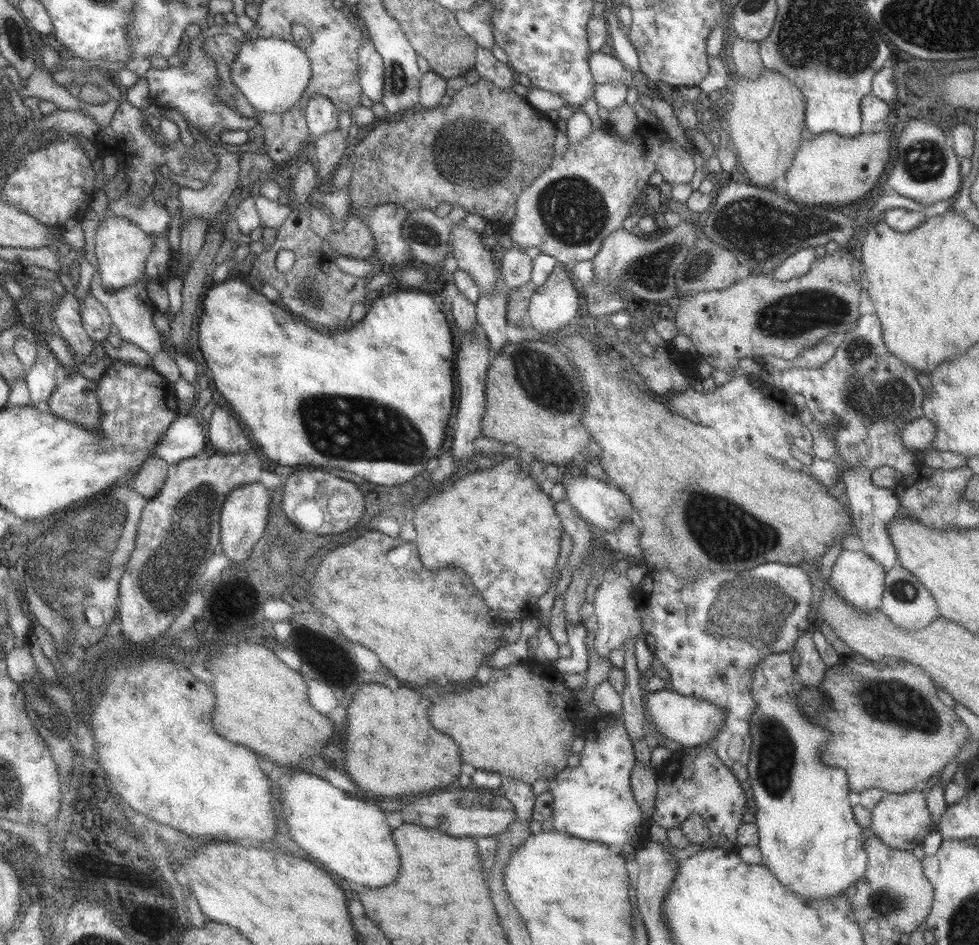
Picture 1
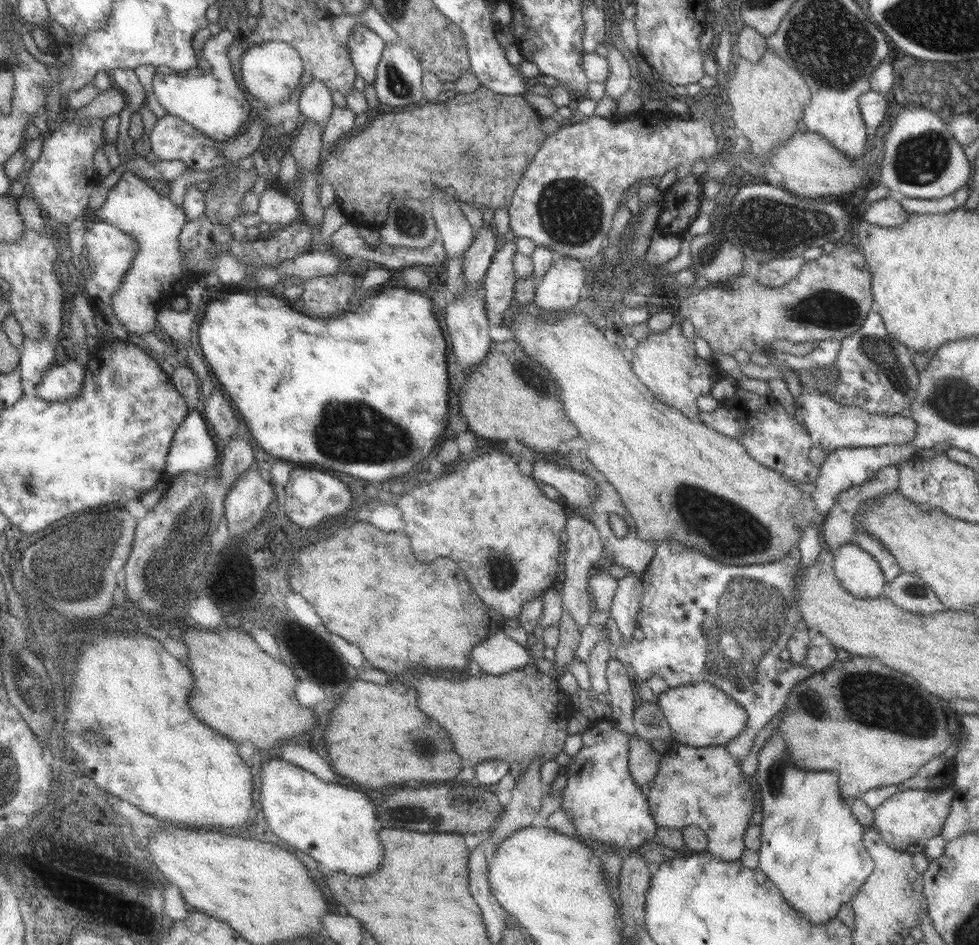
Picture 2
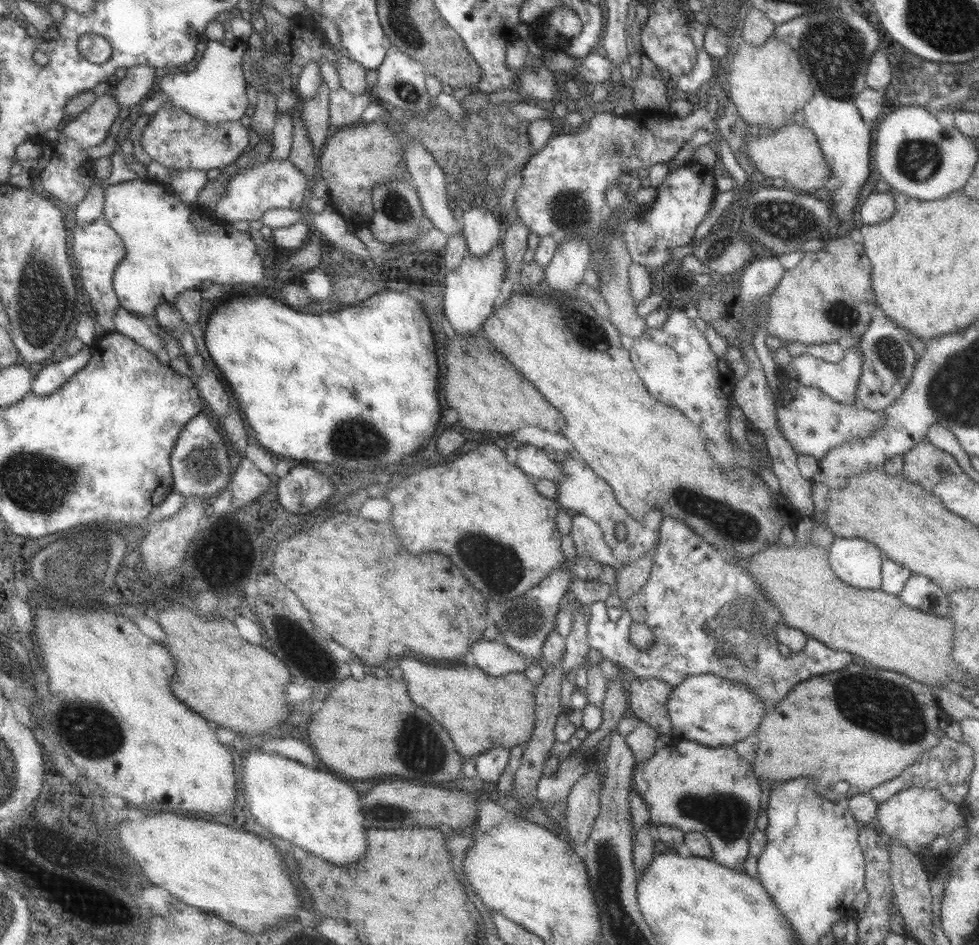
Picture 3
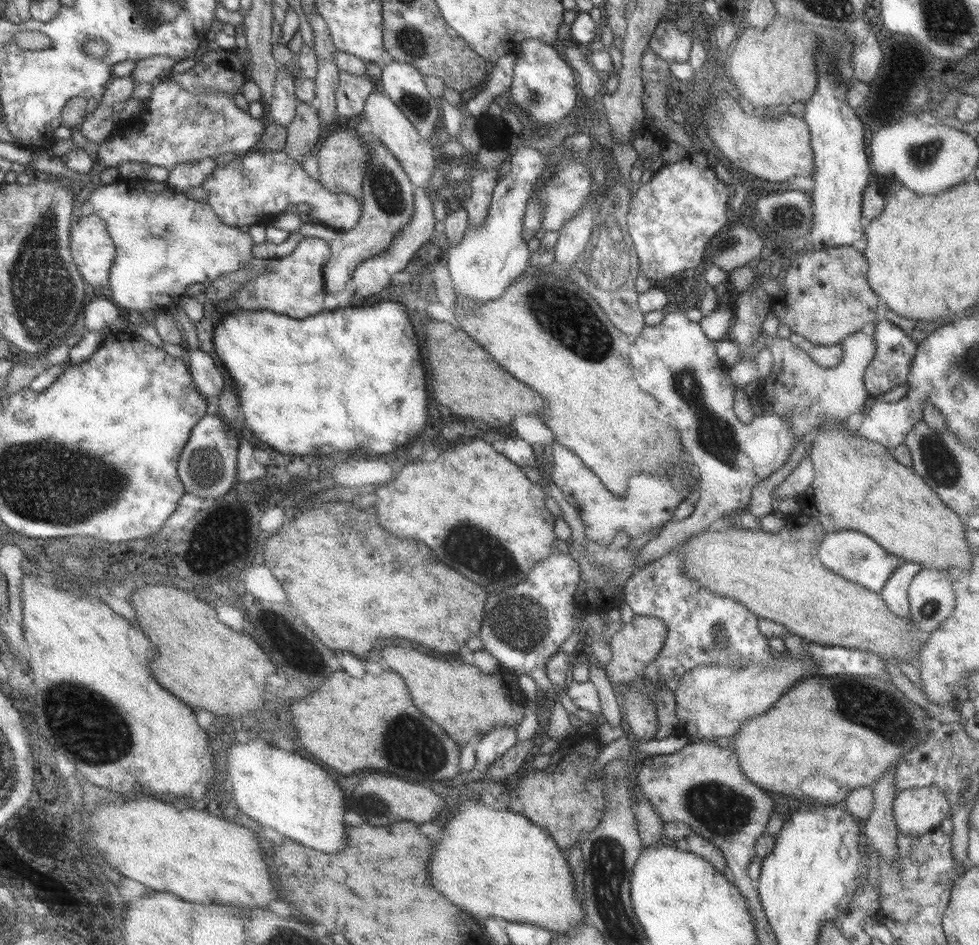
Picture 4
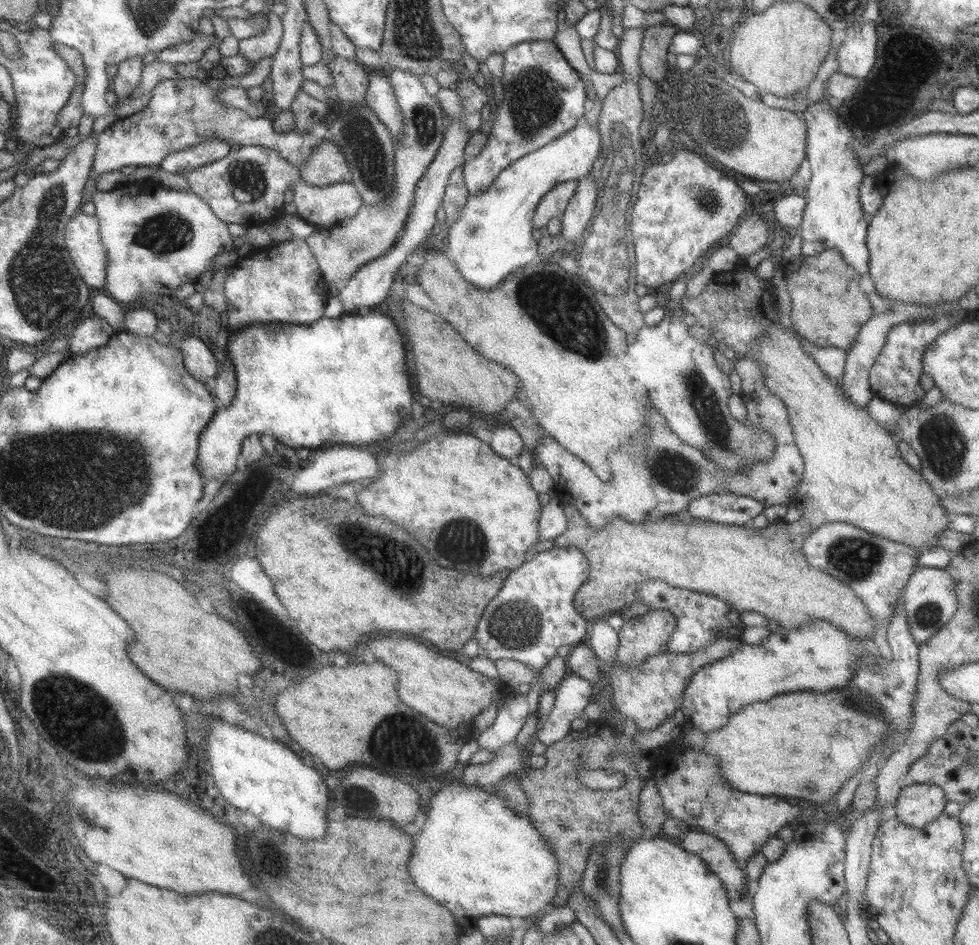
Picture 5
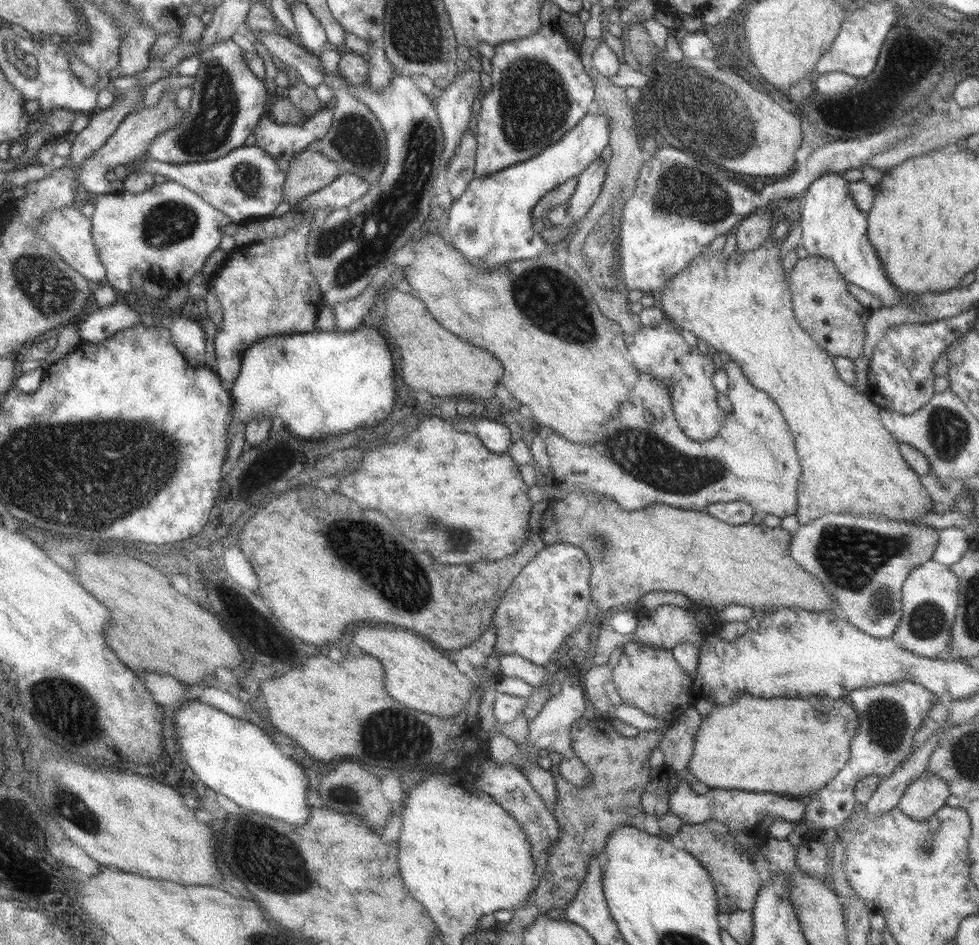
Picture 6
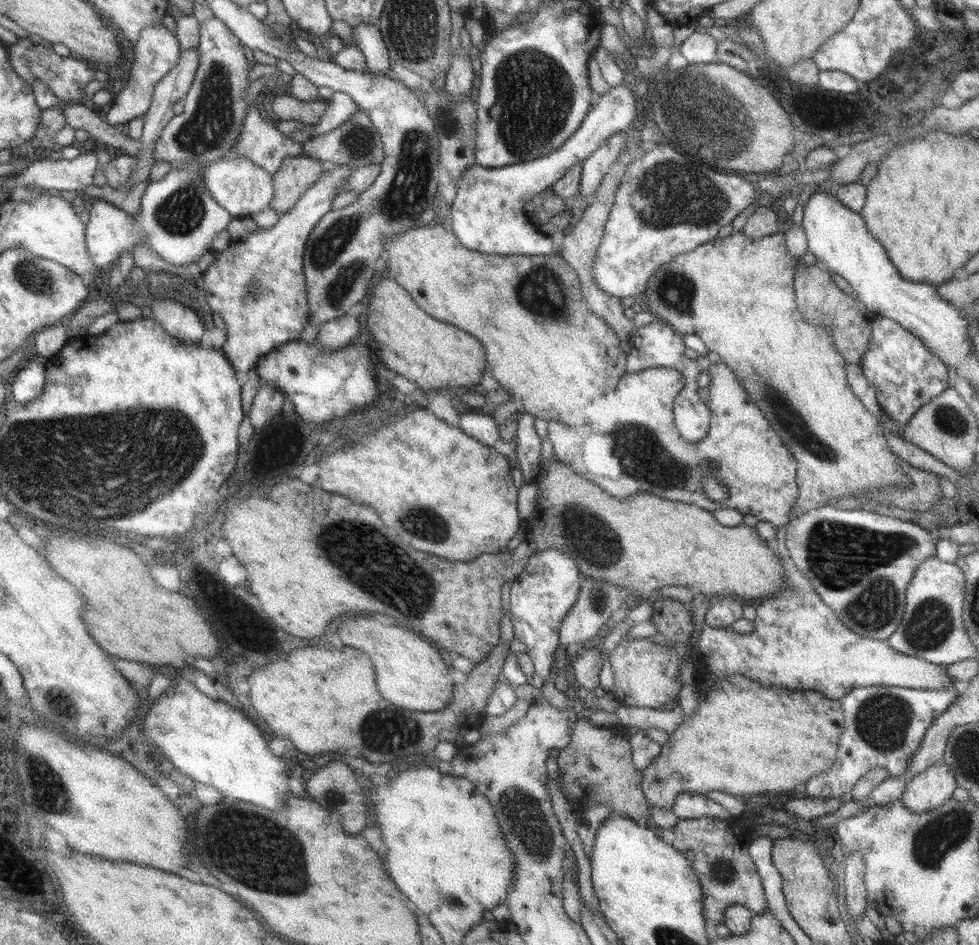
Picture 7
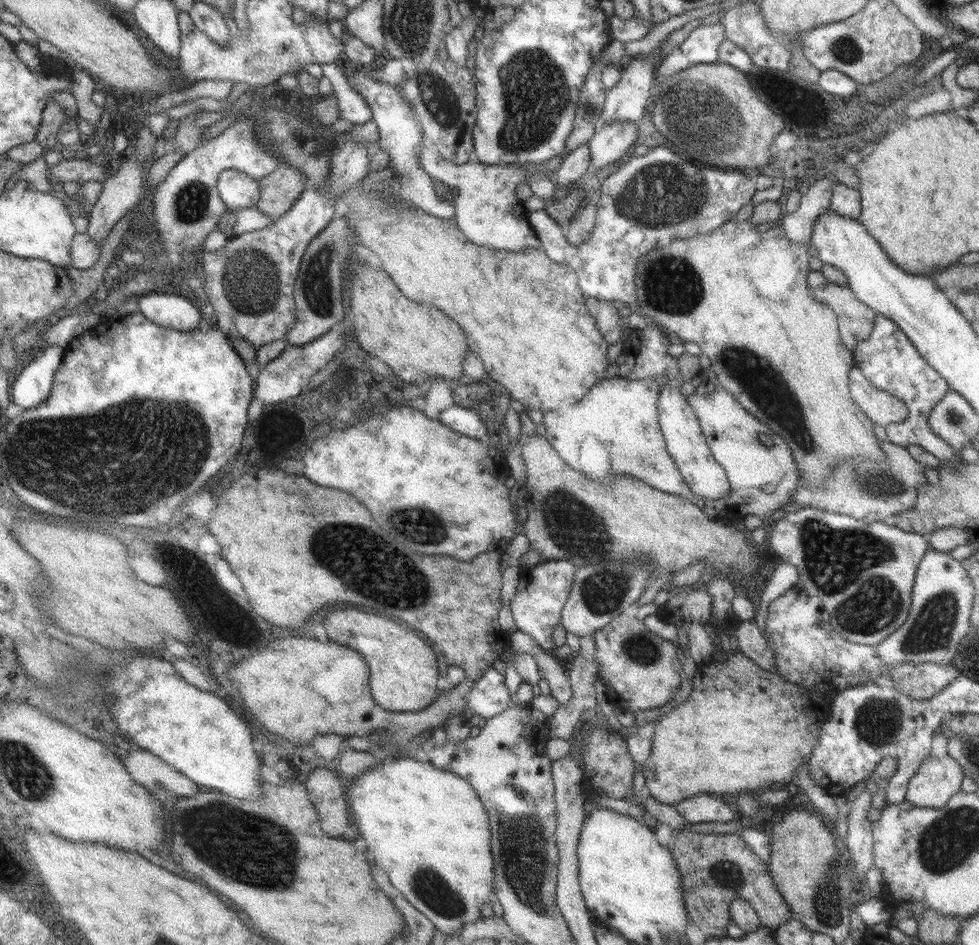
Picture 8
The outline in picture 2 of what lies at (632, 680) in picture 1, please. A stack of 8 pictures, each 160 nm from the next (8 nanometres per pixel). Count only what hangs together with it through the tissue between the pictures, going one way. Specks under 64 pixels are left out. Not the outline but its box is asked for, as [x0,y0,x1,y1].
[608,574,643,645]

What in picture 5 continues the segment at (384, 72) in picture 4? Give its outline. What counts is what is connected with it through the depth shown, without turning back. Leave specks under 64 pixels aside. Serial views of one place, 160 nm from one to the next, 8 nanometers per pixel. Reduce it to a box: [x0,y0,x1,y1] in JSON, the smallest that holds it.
[304,67,447,290]

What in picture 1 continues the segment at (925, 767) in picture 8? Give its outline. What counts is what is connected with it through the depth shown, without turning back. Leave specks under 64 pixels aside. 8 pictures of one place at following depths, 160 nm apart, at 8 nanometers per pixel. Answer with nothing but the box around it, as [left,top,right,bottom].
[870,788,931,851]

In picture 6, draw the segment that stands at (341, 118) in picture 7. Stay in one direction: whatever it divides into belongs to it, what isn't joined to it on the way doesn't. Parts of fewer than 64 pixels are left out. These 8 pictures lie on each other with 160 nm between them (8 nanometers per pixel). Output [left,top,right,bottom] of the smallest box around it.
[252,107,336,161]

